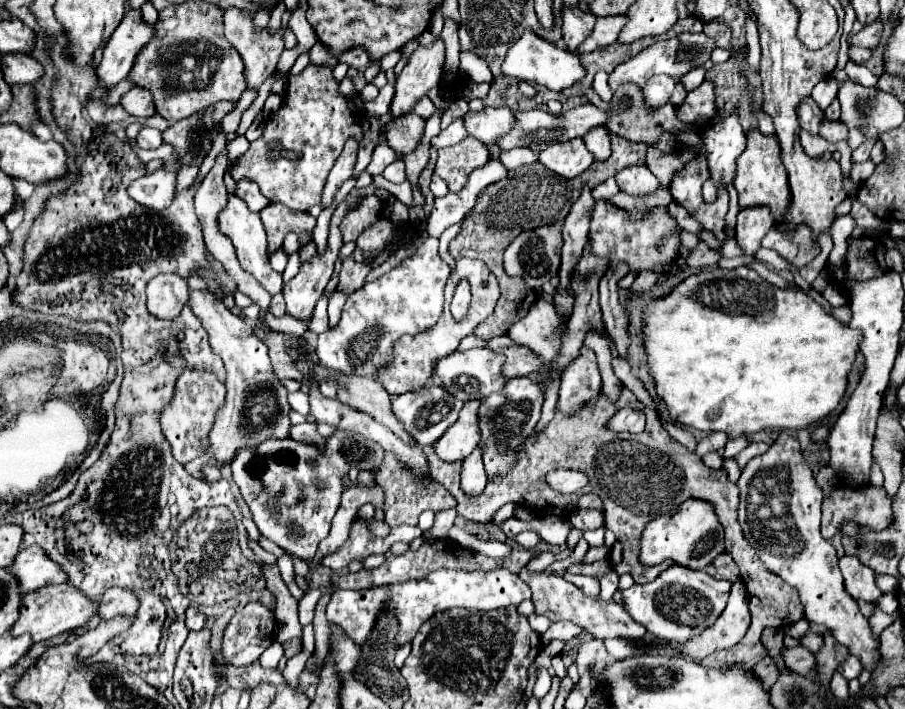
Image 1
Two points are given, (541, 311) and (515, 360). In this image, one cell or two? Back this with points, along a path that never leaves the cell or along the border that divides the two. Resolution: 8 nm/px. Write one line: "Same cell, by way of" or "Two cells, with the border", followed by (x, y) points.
Two cells, with the border (508, 335), (514, 342), (528, 346), (542, 360)

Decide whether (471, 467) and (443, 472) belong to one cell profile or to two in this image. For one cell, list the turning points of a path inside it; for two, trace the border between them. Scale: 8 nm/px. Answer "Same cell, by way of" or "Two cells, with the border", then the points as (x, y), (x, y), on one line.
Two cells, with the border (462, 461), (460, 488), (468, 496), (481, 496), (483, 494), (483, 491), (485, 490), (486, 484), (489, 481)

